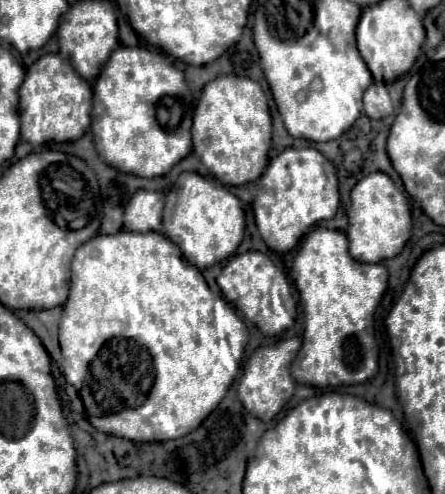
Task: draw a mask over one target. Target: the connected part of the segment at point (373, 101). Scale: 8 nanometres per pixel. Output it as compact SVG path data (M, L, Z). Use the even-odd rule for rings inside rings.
M372 83L364 93L364 113L370 119L382 119L392 113L392 101L384 83Z

